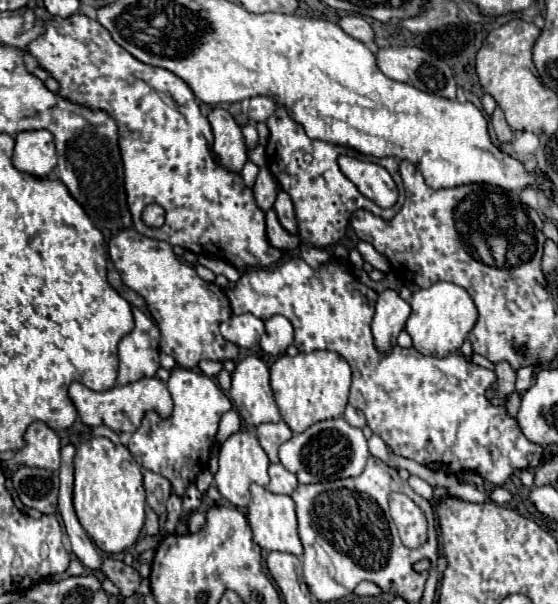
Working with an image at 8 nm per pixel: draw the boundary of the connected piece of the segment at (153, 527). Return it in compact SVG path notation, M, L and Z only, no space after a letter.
M146 506L146 522L144 522L144 528L146 528L146 532L150 536L158 534L158 514L150 506Z

